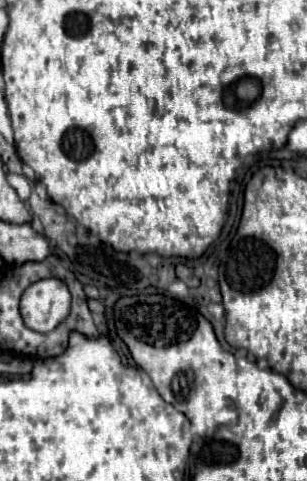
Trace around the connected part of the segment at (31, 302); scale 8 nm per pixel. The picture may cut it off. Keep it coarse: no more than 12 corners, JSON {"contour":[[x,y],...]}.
{"contour":[[59,278],[31,284],[21,296],[27,328],[51,332],[71,314]]}

